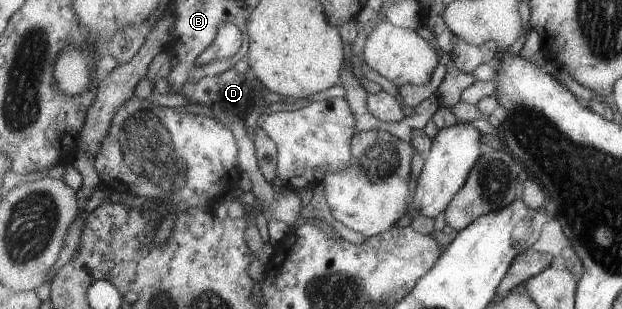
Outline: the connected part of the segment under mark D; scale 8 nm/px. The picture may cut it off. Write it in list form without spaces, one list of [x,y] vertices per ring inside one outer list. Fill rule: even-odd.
[[[228,69],[226,72],[213,77],[202,77],[197,81],[190,79],[186,82],[180,94],[187,96],[190,103],[208,107],[215,114],[223,113],[224,115],[229,115],[230,117],[244,121],[252,111],[251,107],[253,107],[254,104],[259,104],[260,99],[267,92],[270,92],[270,90],[262,84],[251,69],[246,73]],[[256,80],[260,82],[261,87],[254,88],[254,82],[256,82]]]

